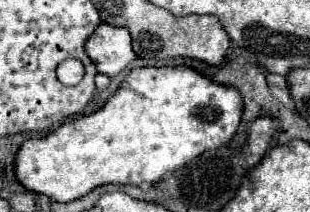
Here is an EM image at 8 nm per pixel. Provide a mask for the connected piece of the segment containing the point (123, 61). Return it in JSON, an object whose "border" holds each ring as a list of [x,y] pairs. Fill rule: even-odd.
{"border":[[[99,24],[99,28],[95,28],[91,38],[87,38],[85,50],[97,66],[97,72],[105,76],[117,76],[137,58],[127,28],[111,28],[109,24]]]}

